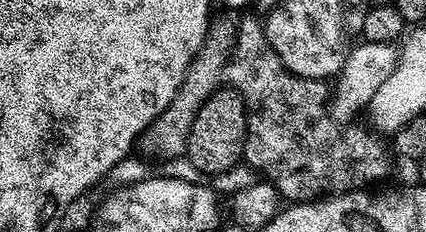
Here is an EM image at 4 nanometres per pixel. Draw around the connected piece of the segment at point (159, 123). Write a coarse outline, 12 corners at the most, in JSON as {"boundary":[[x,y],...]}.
{"boundary":[[217,18],[175,100],[149,125],[143,146],[180,158],[205,101],[222,89],[237,34]]}

